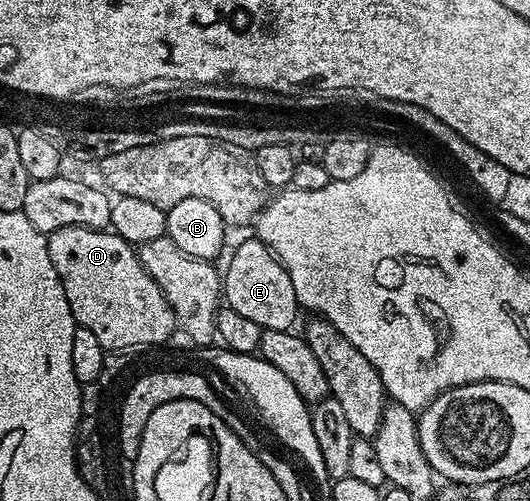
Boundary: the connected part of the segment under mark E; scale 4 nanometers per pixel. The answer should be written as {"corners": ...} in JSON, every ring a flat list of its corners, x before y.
{"corners":[[257,237,246,239,230,255,226,263,226,271,222,275,222,293,225,306,231,307,240,317,248,317,251,321,268,329,289,331,298,319,300,308,296,289,292,289,292,277,288,277,288,269,270,248,264,246]]}

